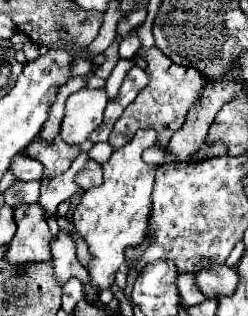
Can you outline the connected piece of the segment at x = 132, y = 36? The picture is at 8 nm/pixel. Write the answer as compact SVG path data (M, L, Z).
M130 32L122 42L120 42L120 58L134 58L140 48L140 38L136 32Z

